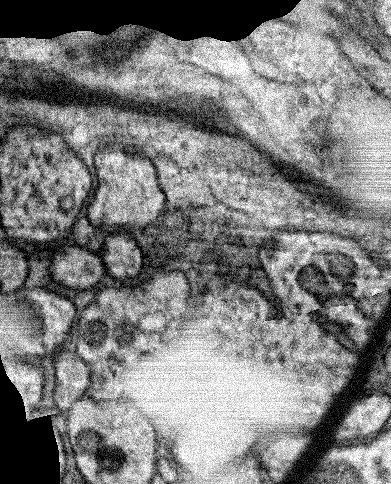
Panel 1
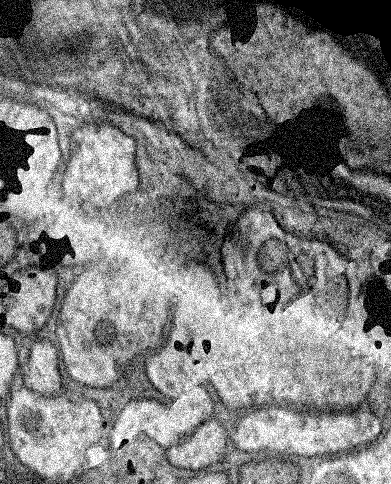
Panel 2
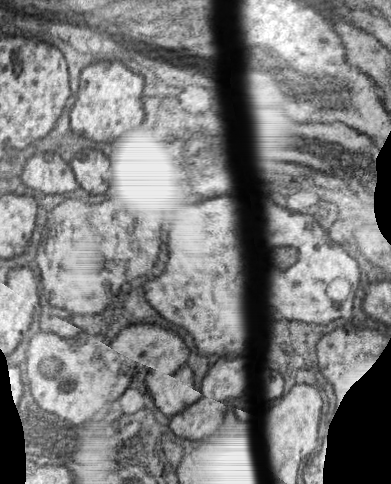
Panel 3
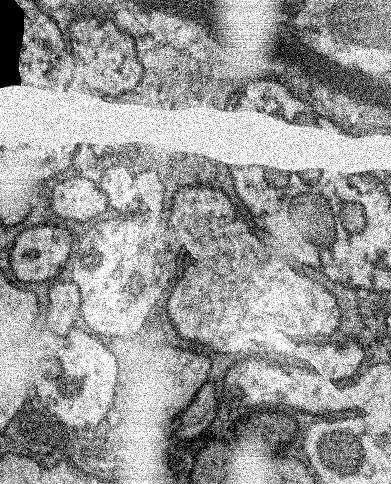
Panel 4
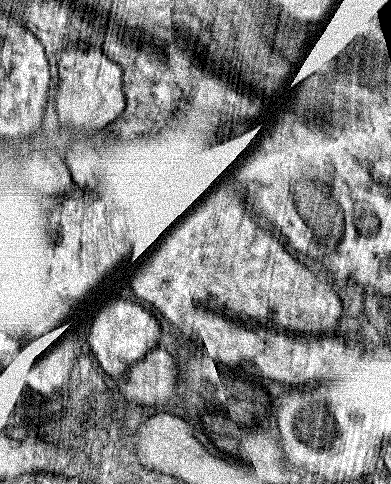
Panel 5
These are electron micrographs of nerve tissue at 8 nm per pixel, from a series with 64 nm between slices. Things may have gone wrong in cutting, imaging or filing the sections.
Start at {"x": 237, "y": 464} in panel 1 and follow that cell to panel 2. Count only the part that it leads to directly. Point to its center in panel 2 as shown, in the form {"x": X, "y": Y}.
{"x": 207, "y": 447}

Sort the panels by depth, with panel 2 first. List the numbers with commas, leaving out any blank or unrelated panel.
2, 3, 5, 4, 1

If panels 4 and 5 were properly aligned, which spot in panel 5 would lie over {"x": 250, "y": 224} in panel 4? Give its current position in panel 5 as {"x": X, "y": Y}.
{"x": 242, "y": 192}

